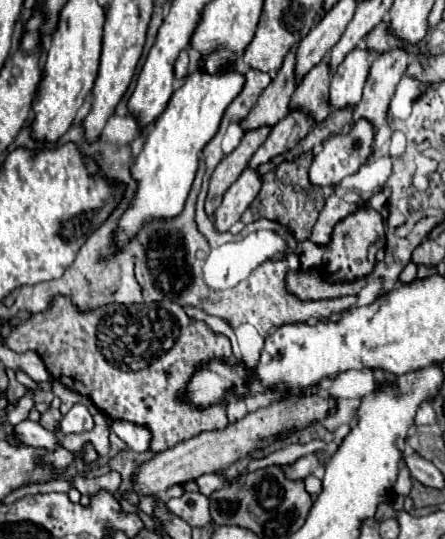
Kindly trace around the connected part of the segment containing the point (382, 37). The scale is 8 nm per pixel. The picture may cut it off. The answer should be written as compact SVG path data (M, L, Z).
M382 21L378 23L378 27L374 27L374 31L370 31L366 39L366 47L376 49L376 51L388 51L388 49L398 47L398 39L394 39L394 35L386 31L386 21Z

